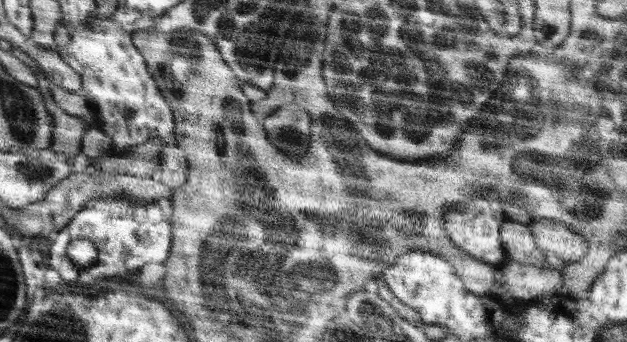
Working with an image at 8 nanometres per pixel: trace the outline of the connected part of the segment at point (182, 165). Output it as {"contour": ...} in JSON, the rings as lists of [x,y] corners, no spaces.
{"contour":[[[177,145],[164,147],[159,154],[161,165],[161,182],[170,188],[181,187],[186,184],[189,164],[186,153]]]}

